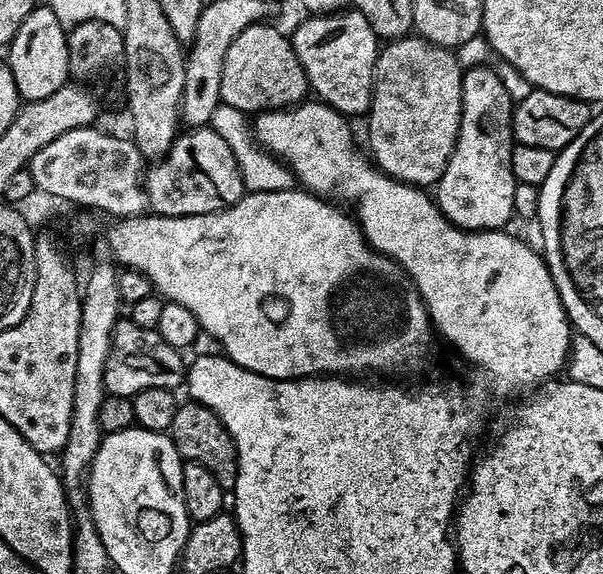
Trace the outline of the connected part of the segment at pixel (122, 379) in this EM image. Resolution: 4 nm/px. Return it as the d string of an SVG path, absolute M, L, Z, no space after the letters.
M120 320L112 332L108 364L104 364L104 384L107 395L133 399L144 388L164 388L177 391L185 383L188 362L183 351L172 348L160 337L157 329L140 328L129 320Z

